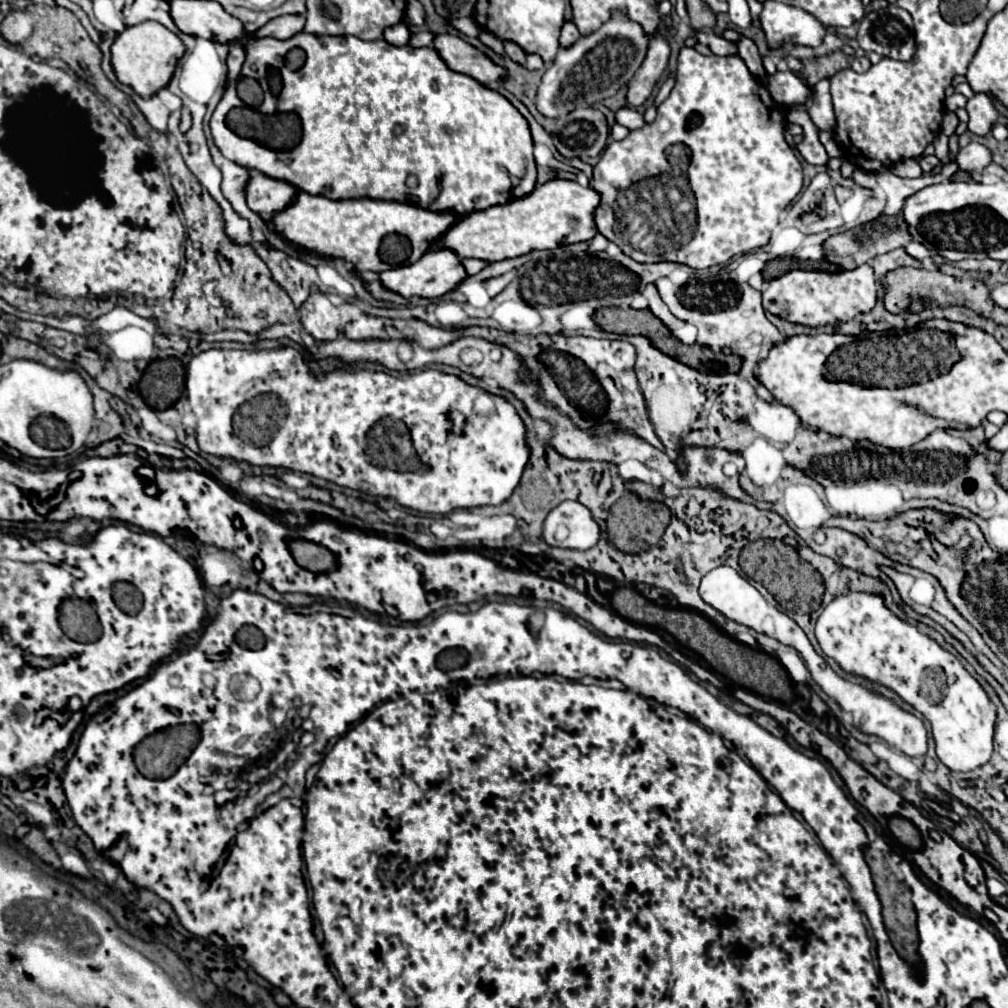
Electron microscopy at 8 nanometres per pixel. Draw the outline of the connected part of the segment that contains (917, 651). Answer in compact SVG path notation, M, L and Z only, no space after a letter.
M848 592L848 594L836 596L824 608L824 612L816 622L816 640L822 652L834 658L846 672L860 674L868 680L874 680L892 688L904 702L908 702L918 712L922 712L922 716L932 724L936 754L950 770L968 772L990 760L996 708L992 706L986 690L978 684L974 676L970 676L970 672L962 666L962 662L954 654L944 650L936 640L922 634L916 626L900 620L892 610L888 610L880 594Z

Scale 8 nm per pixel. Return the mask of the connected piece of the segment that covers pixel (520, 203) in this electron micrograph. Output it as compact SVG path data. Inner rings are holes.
M554 178L542 186L536 186L530 194L522 198L492 206L482 212L472 212L470 218L462 218L462 222L458 222L458 226L454 226L454 230L450 230L450 234L446 234L446 238L442 238L442 242L438 242L438 246L432 246L432 248L438 250L438 248L450 246L460 258L482 258L486 262L498 262L504 258L516 258L516 256L528 254L532 250L550 250L566 244L584 242L598 234L596 222L592 220L598 204L600 204L600 192L596 192L592 186L582 186L574 180Z

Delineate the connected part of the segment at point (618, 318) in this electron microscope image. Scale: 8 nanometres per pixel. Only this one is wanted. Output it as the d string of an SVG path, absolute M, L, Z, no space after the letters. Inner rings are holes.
M600 308L594 316L596 324L614 334L642 334L654 342L664 354L678 358L680 362L698 362L698 356L704 356L704 348L698 344L686 346L664 326L660 318L656 318L650 310L634 310L634 308Z

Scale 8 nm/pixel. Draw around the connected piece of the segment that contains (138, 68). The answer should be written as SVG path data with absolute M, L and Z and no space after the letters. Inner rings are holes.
M142 22L136 26L126 26L126 30L118 34L112 44L112 66L122 84L132 86L134 92L142 98L150 98L158 90L168 86L176 64L184 56L184 52L186 46L174 32L170 32L158 22Z

